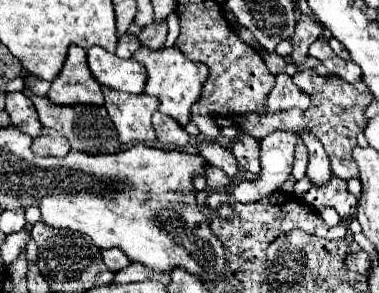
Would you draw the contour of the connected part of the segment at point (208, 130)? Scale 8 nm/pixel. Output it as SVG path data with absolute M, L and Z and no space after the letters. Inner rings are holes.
M193 114L191 116L191 122L201 130L201 134L205 136L205 138L217 138L219 136L219 132L221 132L221 128L215 124L215 120L211 118L211 116L199 116L199 114Z

